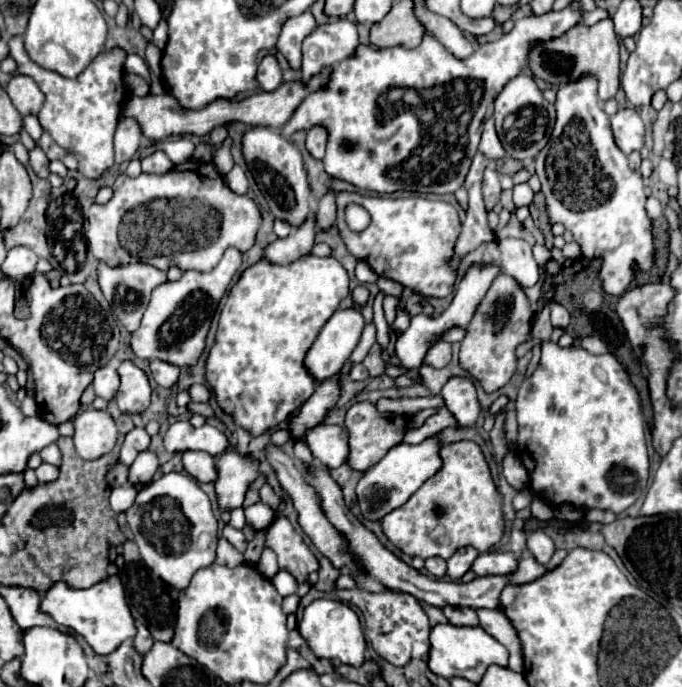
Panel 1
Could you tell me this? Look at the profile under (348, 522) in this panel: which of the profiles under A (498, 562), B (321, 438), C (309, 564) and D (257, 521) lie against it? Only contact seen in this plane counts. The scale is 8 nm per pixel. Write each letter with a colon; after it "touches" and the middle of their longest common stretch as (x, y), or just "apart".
A: touches (490, 575)
B: touches (322, 466)
C: apart
D: apart

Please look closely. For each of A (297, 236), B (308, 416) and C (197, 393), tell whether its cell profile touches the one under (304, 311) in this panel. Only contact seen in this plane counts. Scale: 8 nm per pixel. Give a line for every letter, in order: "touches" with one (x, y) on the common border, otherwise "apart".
A: touches (287, 263)
B: touches (311, 395)
C: touches (209, 390)

